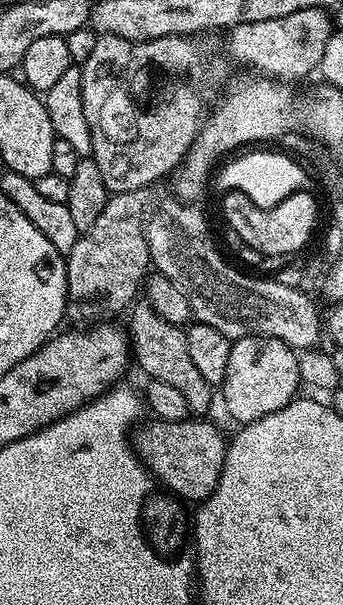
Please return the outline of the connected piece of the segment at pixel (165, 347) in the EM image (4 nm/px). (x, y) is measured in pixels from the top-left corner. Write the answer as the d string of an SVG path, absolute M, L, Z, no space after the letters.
M145 301L138 302L128 315L127 334L131 355L135 363L141 366L145 377L167 381L167 385L172 385L173 388L179 389L179 393L183 393L190 412L205 413L213 403L215 387L199 374L199 368L192 363L184 330L176 323L163 321L163 317L159 317L159 313L155 313L155 309L151 309Z

